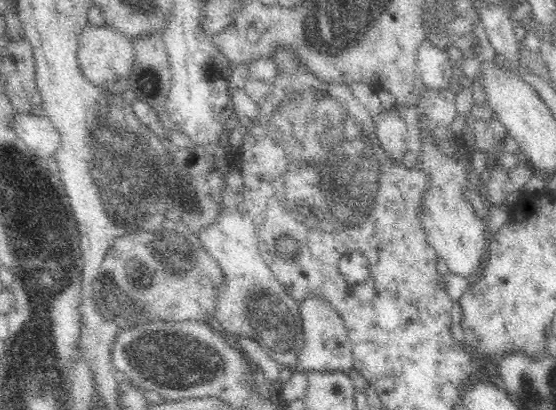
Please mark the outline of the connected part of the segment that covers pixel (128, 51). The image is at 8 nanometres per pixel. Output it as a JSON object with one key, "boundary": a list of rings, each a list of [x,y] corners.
{"boundary":[[[107,25],[85,27],[78,38],[78,68],[85,80],[106,93],[123,96],[128,91],[134,52],[132,39]]]}

